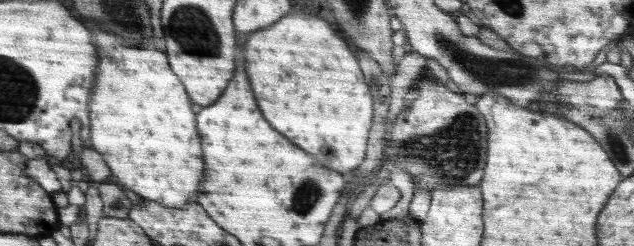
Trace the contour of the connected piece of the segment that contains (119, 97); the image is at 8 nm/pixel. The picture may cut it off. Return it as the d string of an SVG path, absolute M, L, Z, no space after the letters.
M83 18L83 22L87 22L87 26L91 26L91 30L95 30L95 42L99 42L99 86L95 86L95 102L91 102L91 146L97 152L101 152L103 160L109 171L114 178L119 180L120 186L125 186L129 190L136 192L141 198L149 199L163 206L171 207L174 209L183 209L188 202L197 200L197 192L201 193L202 190L197 190L199 186L199 178L201 178L201 170L203 170L203 158L201 158L201 146L199 146L199 136L195 130L195 114L191 112L191 102L185 94L185 86L183 82L173 72L170 64L167 64L167 56L165 52L161 54L159 50L155 50L153 40L143 40L139 44L127 46L121 38L117 38L115 34L103 30L101 26L97 26L95 22L89 22Z

